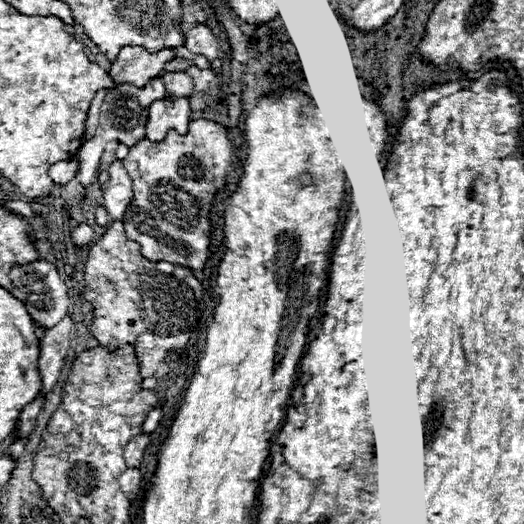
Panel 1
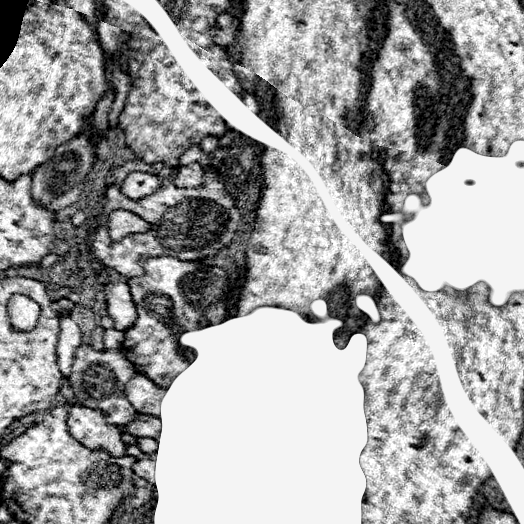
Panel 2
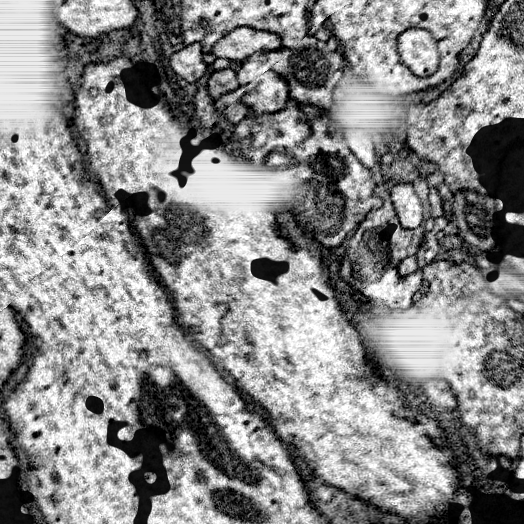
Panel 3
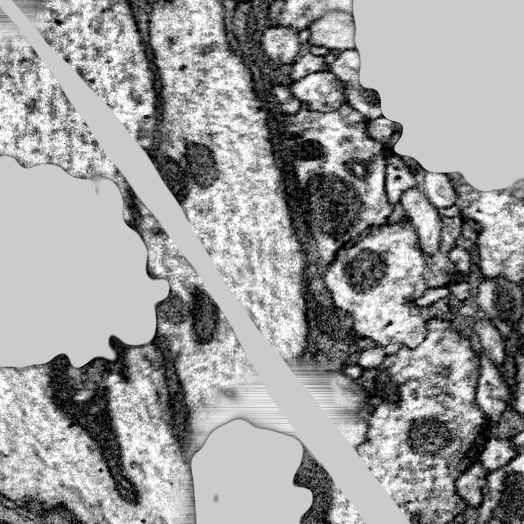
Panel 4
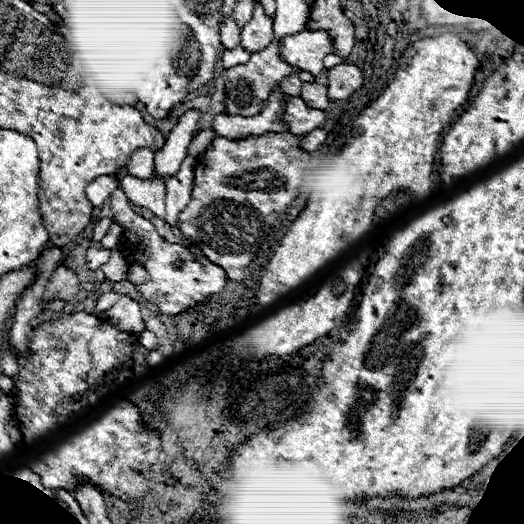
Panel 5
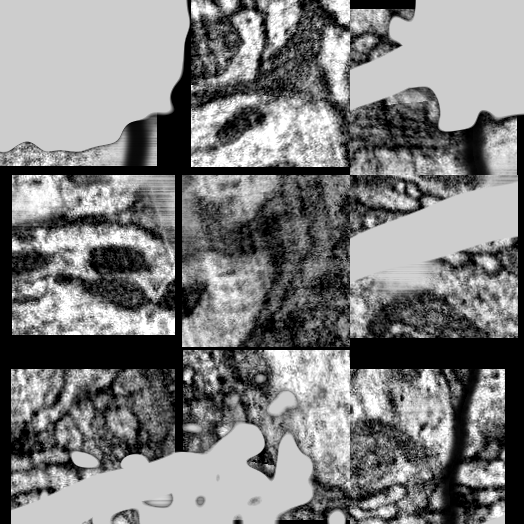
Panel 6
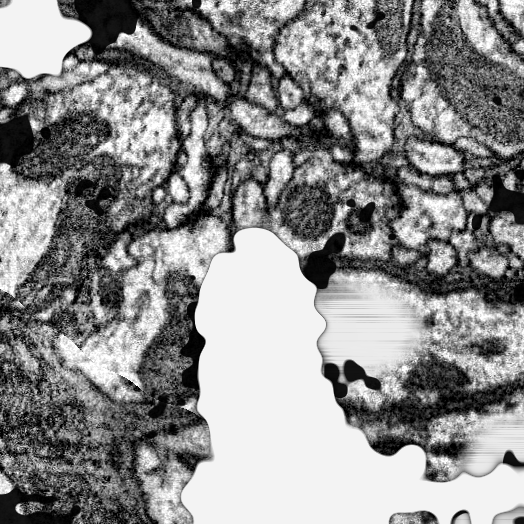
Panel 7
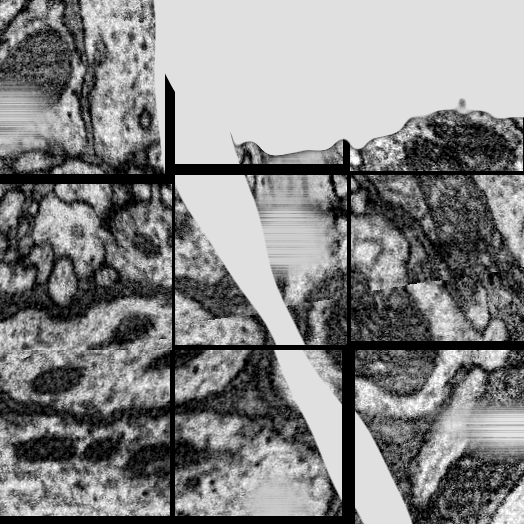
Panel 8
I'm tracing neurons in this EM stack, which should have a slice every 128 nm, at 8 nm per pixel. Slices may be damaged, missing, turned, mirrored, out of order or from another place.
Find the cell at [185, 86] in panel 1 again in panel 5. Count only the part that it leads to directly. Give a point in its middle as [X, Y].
[316, 96]

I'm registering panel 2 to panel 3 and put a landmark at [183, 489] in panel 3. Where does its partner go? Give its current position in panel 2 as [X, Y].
[478, 144]

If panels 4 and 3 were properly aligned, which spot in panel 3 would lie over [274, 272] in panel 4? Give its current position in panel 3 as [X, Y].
[284, 284]

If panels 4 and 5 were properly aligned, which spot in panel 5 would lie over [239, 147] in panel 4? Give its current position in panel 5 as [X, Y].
[346, 199]

